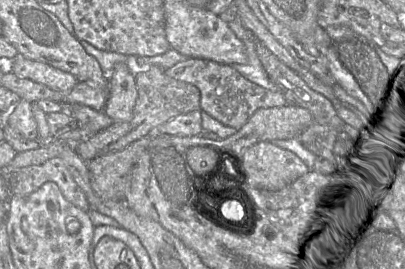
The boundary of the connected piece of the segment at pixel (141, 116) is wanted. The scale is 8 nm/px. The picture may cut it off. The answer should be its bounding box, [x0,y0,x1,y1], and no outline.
[75,66,201,162]

